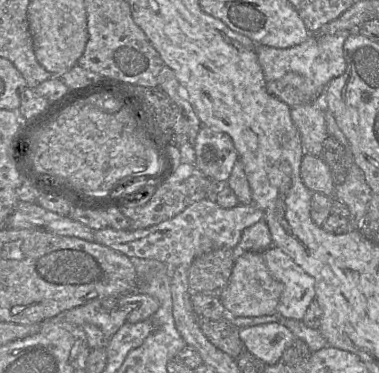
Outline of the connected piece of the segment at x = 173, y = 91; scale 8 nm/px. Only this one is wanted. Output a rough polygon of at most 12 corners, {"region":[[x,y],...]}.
{"region":[[164,65],[158,85],[178,105],[190,126],[190,138],[202,124],[174,71]]}

